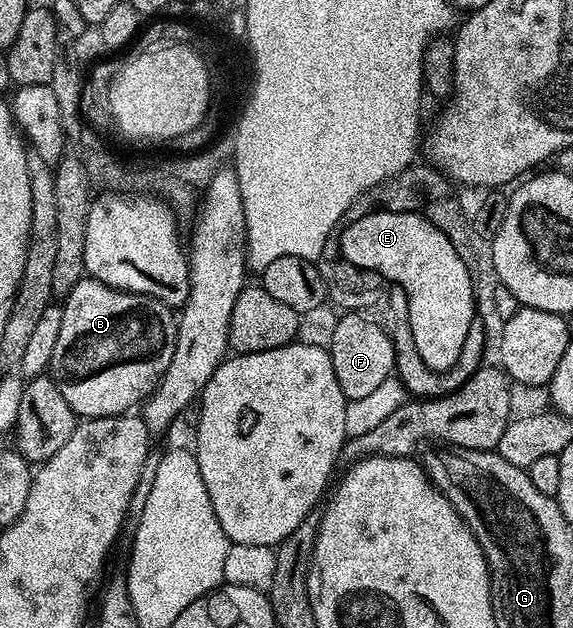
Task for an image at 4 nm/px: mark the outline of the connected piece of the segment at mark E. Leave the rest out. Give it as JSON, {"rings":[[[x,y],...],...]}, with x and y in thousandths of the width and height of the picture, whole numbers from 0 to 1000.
{"rings":[[[735,338],[644,339],[632,349],[609,354],[595,366],[593,408],[621,425],[661,435],[675,449],[696,454],[705,463],[712,476],[719,540],[726,546],[726,559],[733,559],[733,572],[747,588],[777,594],[798,583],[810,540],[817,540],[817,527],[831,510],[824,446],[803,406],[768,361],[757,360]]]}

